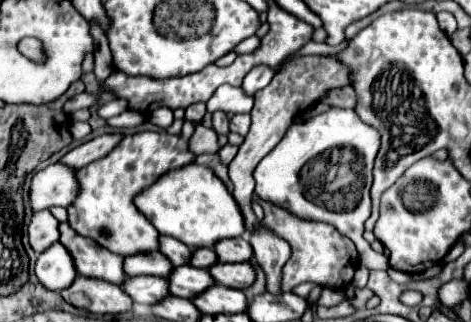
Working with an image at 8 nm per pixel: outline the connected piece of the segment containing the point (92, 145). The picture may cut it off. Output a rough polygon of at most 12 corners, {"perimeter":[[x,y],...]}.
{"perimeter":[[101,135],[81,143],[59,163],[85,167],[107,155],[121,135]]}

